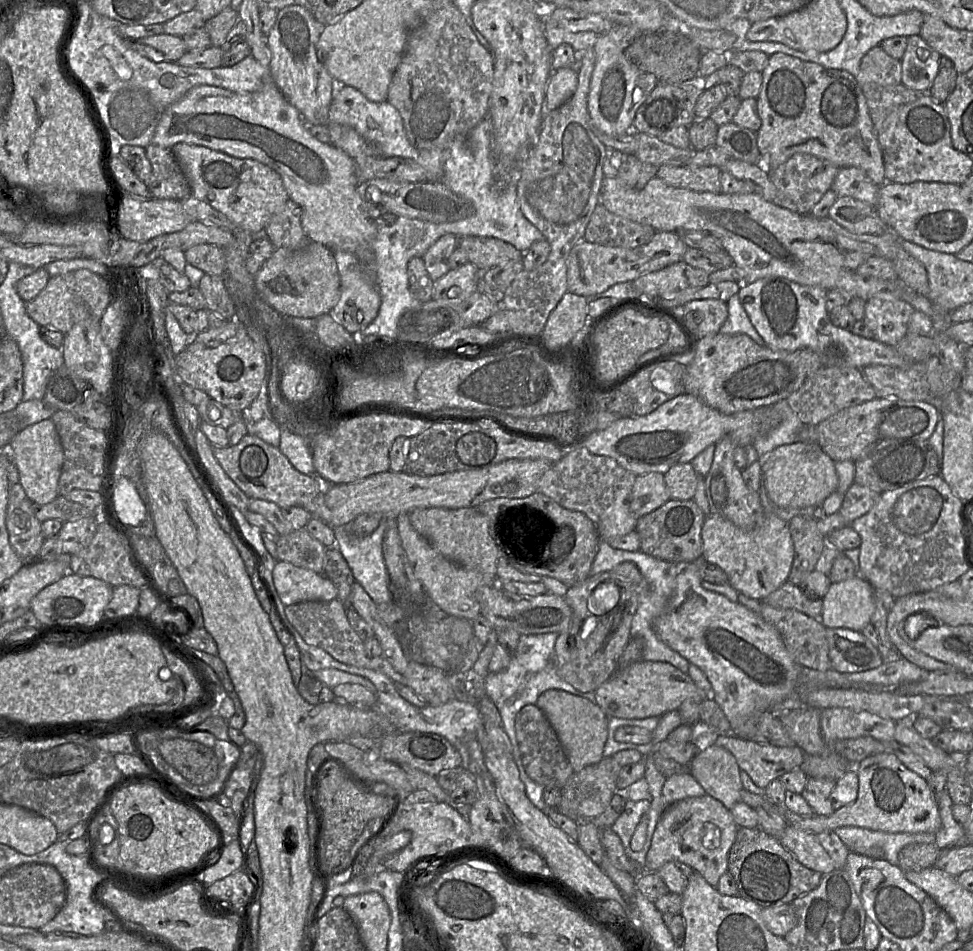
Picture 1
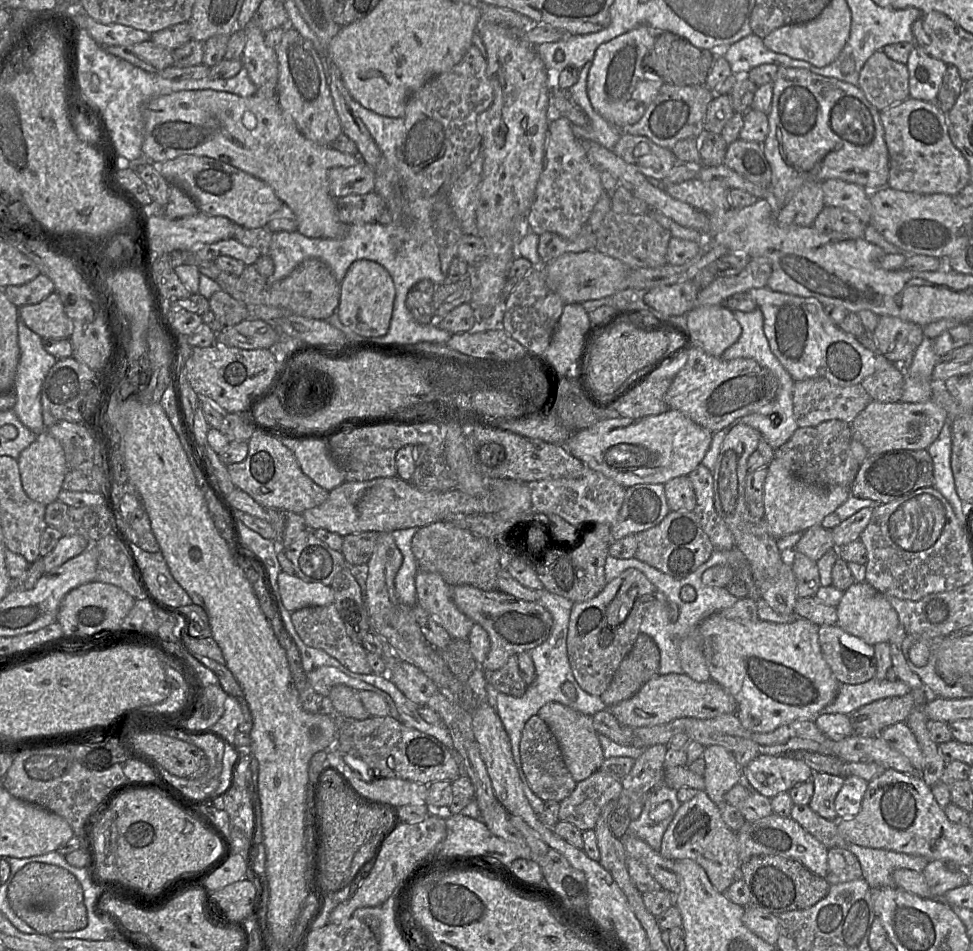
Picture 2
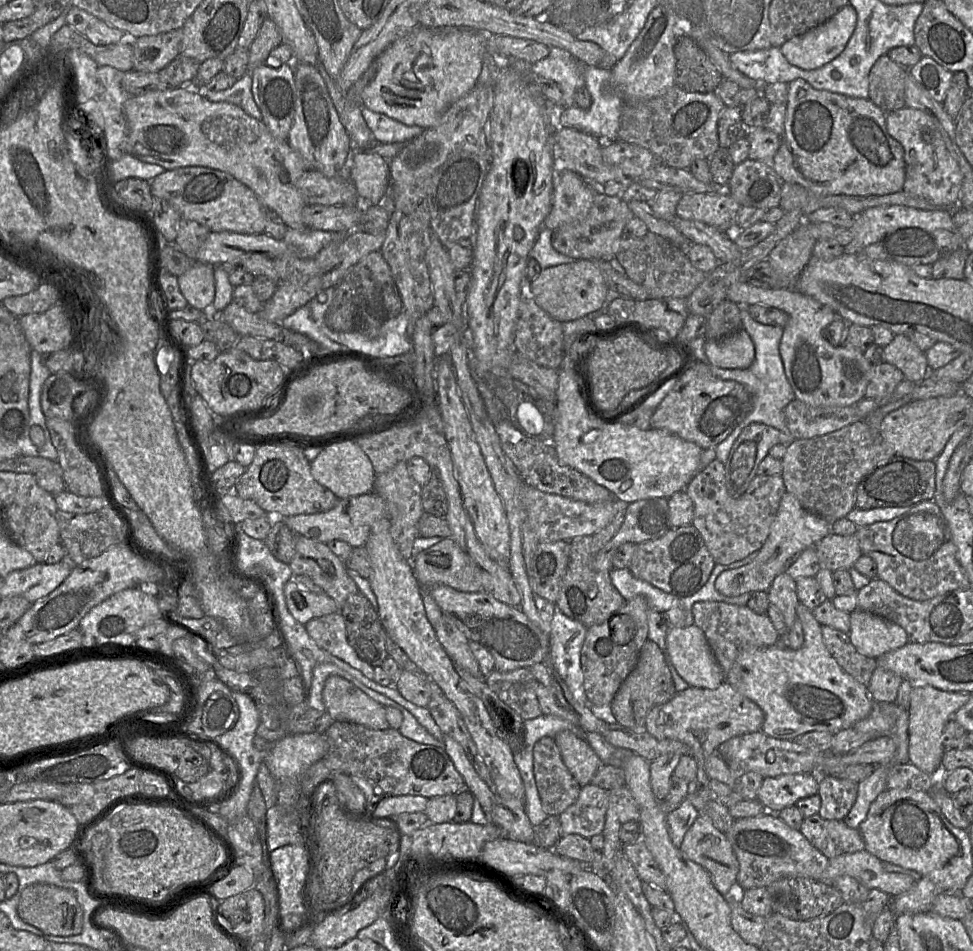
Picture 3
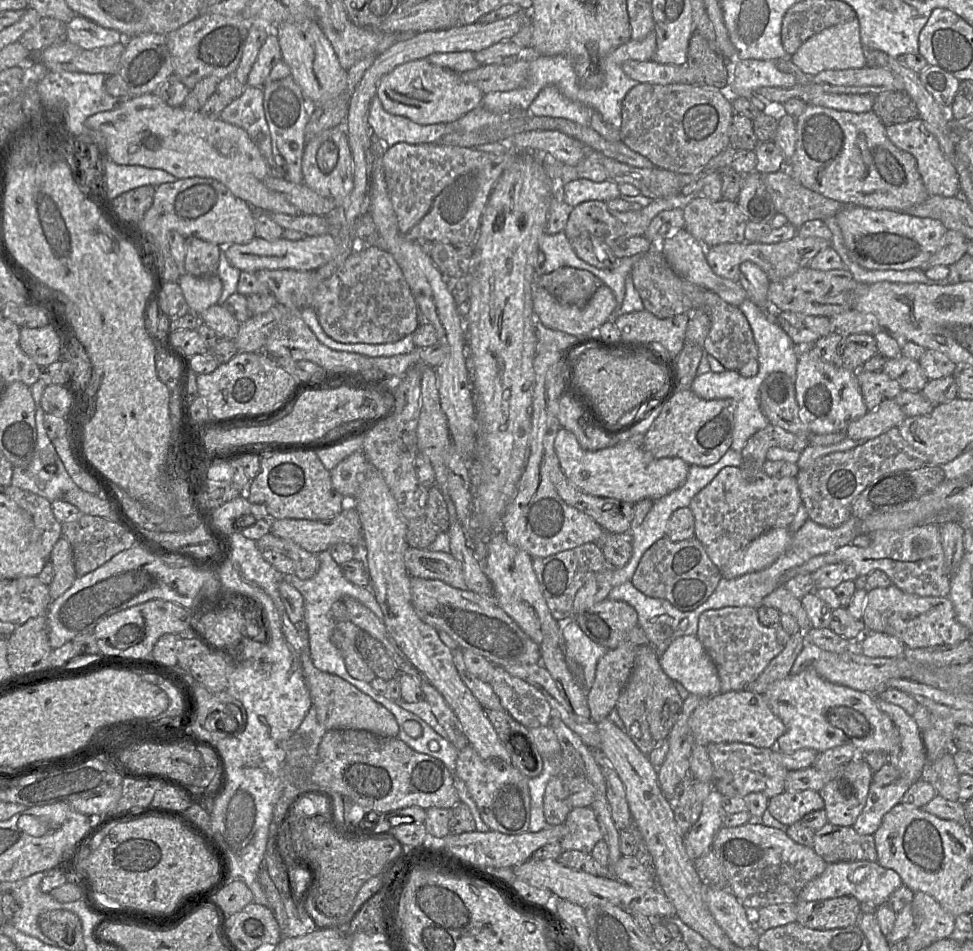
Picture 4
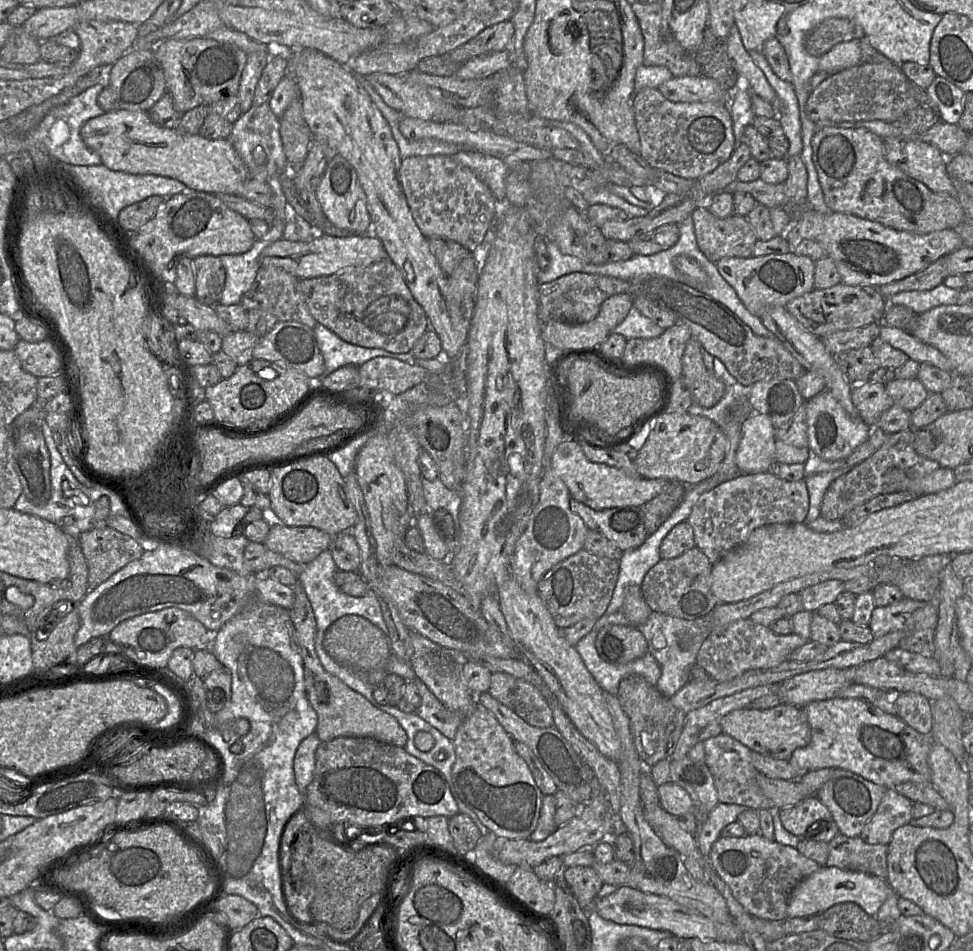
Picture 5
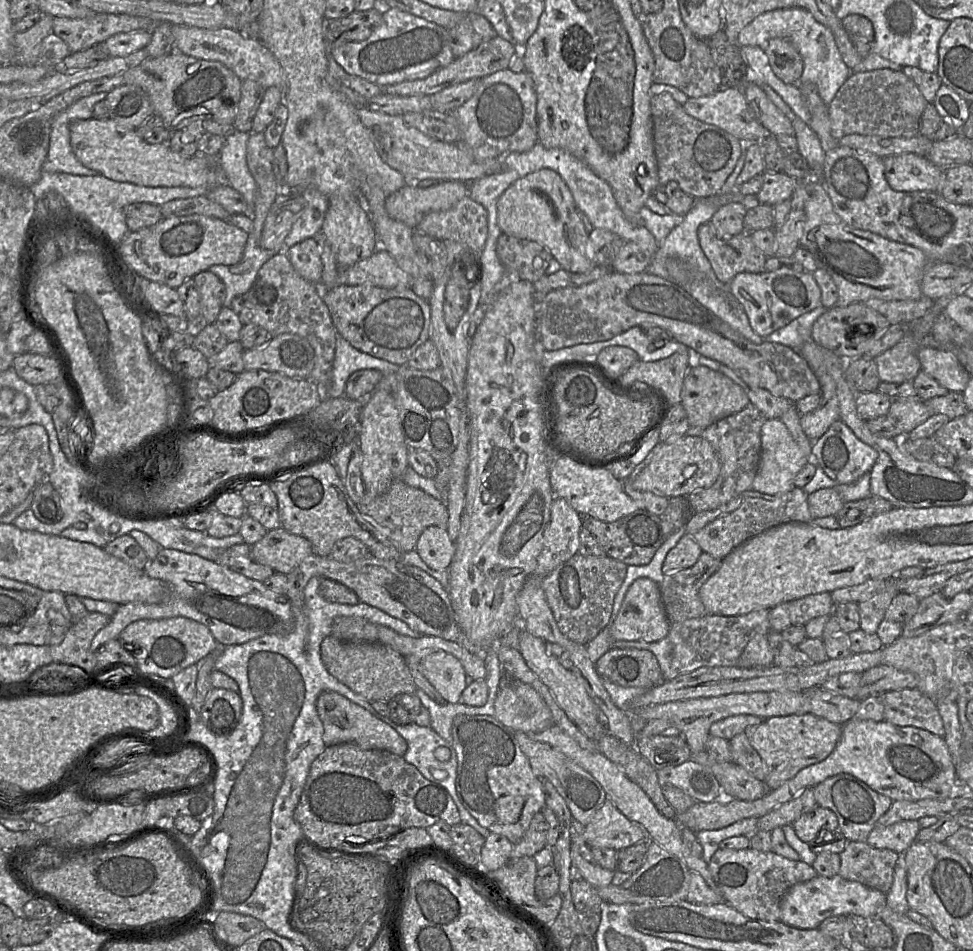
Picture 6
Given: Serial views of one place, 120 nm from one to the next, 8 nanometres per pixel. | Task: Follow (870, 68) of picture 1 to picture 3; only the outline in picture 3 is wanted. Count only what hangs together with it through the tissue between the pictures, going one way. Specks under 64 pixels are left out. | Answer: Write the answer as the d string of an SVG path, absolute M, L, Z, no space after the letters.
M887 54L879 57L869 73L869 99L888 113L905 107L905 78L907 68L893 61Z

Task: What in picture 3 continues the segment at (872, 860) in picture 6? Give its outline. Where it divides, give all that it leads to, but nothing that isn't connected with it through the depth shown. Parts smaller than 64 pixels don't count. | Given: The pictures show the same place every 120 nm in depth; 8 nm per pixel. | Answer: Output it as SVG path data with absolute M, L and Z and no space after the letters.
M814 814L804 817L800 831L829 859L865 850L860 832L849 828L843 820L827 820Z

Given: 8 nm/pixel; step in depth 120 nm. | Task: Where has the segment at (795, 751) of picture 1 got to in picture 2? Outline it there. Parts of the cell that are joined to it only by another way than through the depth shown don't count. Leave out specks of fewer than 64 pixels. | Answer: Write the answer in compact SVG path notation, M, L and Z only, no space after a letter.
M759 754L743 769L743 775L758 793L771 799L799 783L810 781L813 771L795 756Z

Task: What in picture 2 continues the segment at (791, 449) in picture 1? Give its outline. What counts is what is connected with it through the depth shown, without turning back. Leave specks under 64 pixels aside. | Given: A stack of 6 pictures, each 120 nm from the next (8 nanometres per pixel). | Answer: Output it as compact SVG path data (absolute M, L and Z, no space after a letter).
M775 457L768 462L766 468L764 521L777 541L786 535L803 533L810 527L821 524L823 519L834 513L850 495L850 489L843 486L821 486L800 479Z

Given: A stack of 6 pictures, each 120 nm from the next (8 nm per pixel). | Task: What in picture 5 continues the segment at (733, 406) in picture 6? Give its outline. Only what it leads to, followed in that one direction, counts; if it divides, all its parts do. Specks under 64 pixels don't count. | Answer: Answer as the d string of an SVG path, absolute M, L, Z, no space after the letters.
M695 337L687 342L682 376L690 388L693 401L703 408L711 408L722 399L726 384L706 368L700 347Z

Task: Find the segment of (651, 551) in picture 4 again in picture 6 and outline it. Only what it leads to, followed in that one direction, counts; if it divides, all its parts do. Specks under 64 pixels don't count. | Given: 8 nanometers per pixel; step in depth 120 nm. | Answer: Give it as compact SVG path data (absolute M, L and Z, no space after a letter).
M702 552L690 568L664 575L659 583L661 598L671 624L707 615L699 590L722 560Z

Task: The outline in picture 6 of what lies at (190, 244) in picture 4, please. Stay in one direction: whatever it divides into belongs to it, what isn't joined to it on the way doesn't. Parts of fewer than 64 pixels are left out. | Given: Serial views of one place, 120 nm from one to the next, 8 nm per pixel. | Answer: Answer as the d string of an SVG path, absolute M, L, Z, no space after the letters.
M209 270L196 274L194 282L200 296L200 308L204 323L215 323L226 296L225 285Z

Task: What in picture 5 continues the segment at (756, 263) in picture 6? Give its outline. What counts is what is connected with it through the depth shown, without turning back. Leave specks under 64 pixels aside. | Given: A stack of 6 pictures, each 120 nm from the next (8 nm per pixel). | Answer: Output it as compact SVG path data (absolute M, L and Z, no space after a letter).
M707 204L691 214L697 244L714 264L722 258L754 256L757 239L747 217L733 214L727 218L714 216Z

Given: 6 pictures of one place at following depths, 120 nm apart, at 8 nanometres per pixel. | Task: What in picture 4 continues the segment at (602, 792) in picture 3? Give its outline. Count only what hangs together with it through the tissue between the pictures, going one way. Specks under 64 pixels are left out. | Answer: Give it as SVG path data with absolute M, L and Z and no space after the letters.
M590 806L572 808L564 825L567 833L560 840L562 852L579 850L591 854L594 846L603 839L596 816Z

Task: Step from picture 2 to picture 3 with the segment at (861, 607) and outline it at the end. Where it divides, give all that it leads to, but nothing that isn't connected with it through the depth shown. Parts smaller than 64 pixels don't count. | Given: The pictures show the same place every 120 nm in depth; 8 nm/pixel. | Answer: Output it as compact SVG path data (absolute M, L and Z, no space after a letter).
M859 608L849 616L848 636L856 651L863 656L877 658L908 643L906 631L881 616Z

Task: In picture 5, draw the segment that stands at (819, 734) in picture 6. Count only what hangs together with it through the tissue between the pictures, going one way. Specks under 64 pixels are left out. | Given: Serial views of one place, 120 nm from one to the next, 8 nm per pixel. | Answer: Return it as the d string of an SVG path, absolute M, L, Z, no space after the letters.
M780 703L768 709L733 710L721 720L722 733L738 740L752 751L777 759L790 760L793 752L811 741L811 729L801 708Z

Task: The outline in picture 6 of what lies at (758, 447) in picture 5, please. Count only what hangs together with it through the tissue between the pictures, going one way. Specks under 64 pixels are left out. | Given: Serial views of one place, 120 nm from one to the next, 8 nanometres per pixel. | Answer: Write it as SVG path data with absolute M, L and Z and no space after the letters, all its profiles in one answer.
M768 418L761 429L761 458L753 489L767 495L788 492L795 487L796 475L810 461L782 421L779 418Z

